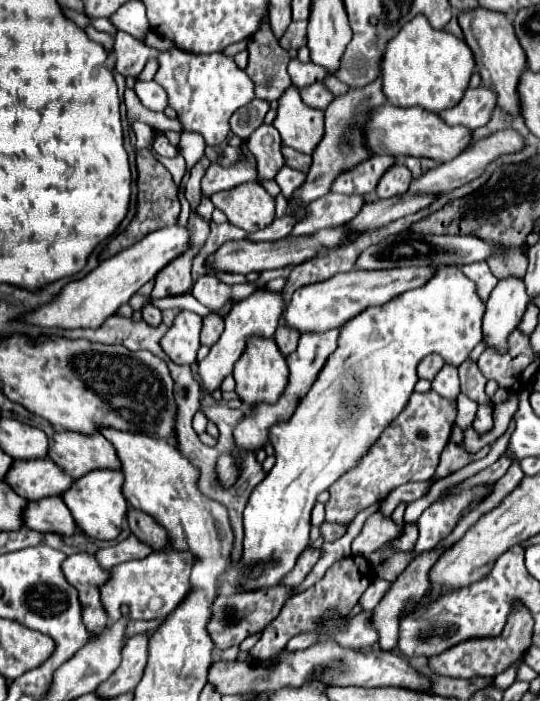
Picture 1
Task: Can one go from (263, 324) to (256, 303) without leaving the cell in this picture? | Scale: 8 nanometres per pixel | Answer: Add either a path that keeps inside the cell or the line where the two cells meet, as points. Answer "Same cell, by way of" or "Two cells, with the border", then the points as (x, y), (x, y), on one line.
Same cell, by way of (260, 314)

